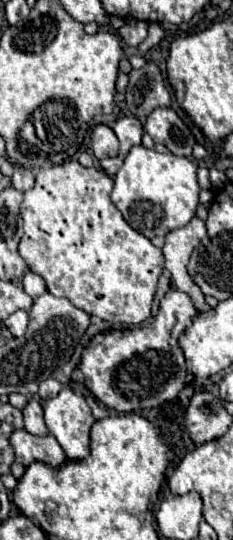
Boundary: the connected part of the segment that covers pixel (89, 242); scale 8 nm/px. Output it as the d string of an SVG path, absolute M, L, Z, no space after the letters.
M75 160L41 168L35 174L35 186L23 192L23 238L19 242L19 254L27 262L27 268L45 280L47 290L53 296L63 296L73 306L111 324L141 324L151 316L157 278L165 260L161 248L155 248L149 238L135 232L123 220L109 198L111 190L113 180L103 170L85 168Z

